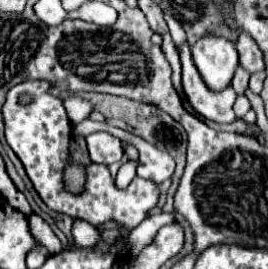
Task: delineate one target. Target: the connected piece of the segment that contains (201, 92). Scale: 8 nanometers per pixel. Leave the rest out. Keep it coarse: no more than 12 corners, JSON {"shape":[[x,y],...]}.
{"shape":[[180,50],[182,84],[192,108],[208,120],[232,122],[236,92],[210,90],[194,66]]}

